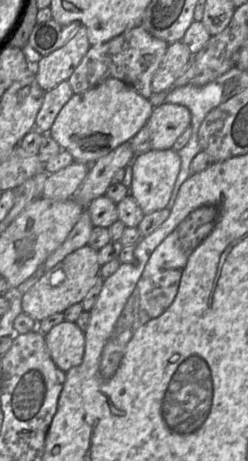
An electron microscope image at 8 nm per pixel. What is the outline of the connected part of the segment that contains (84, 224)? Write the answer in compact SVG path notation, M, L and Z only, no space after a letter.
M87 209L83 211L80 219L72 228L65 241L43 263L44 271L49 271L61 262L68 254L88 244L93 224Z

